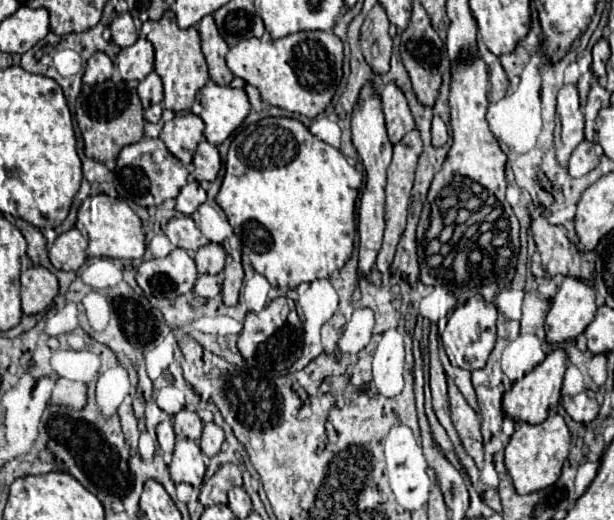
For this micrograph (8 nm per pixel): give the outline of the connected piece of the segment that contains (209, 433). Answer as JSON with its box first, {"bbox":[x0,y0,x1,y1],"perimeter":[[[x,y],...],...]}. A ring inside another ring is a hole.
{"bbox":[200,422,224,458],"perimeter":[[[214,422],[206,424],[204,426],[204,432],[202,432],[202,438],[200,438],[200,448],[202,452],[212,458],[214,454],[220,452],[220,446],[224,442],[224,430],[220,426],[216,426]]]}

